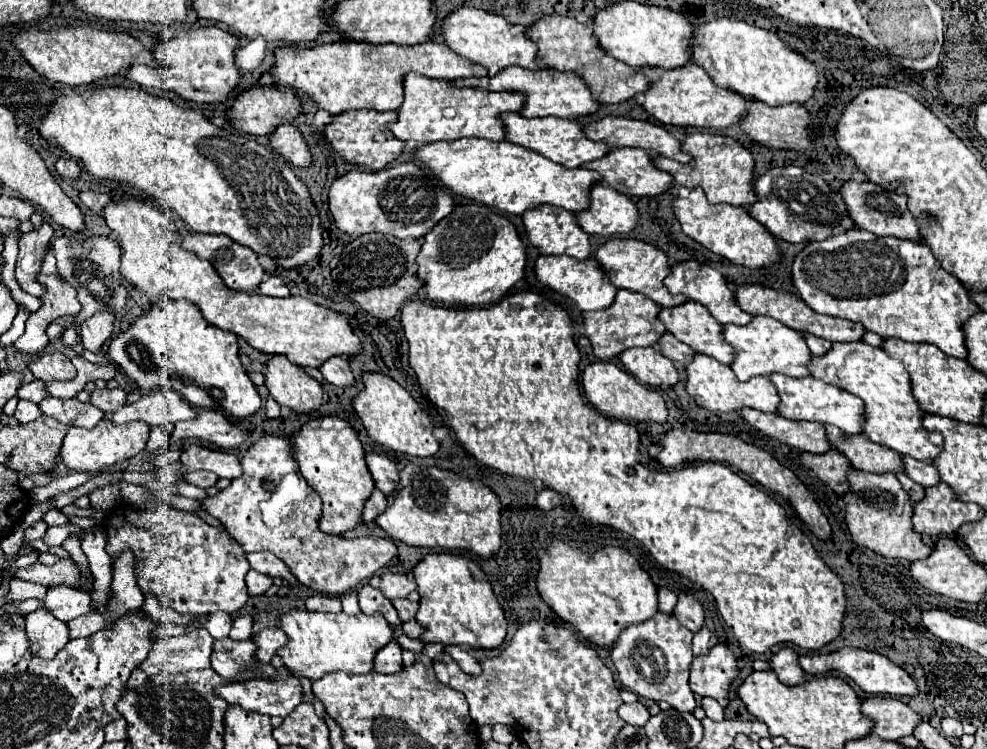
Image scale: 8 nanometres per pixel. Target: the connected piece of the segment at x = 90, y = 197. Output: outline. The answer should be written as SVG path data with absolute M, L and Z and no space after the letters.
M81 192L79 194L81 196L81 202L89 208L89 210L93 210L95 214L103 214L103 208L111 202L111 196L109 194L103 194L103 192Z

